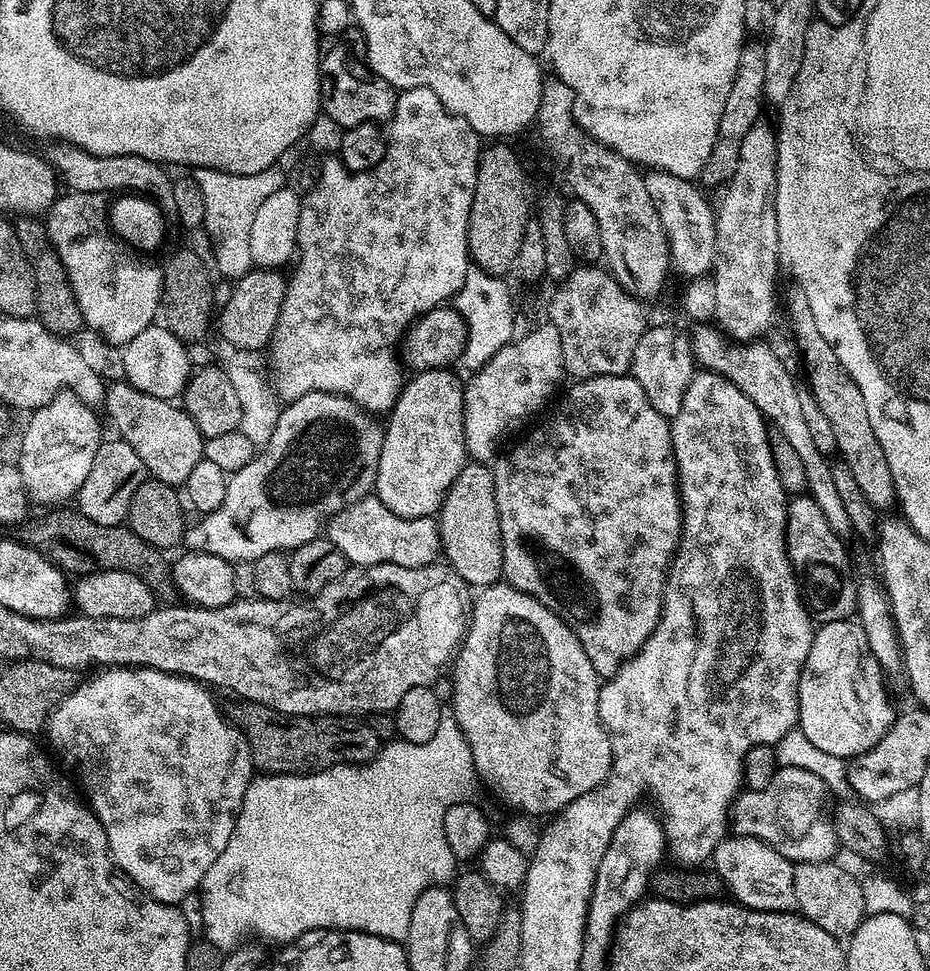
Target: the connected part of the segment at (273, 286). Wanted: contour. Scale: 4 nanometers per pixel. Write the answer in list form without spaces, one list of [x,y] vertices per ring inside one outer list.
[[[253,267],[252,271],[239,277],[231,287],[230,300],[218,308],[221,341],[232,347],[259,353],[267,349],[273,328],[278,322],[278,314],[282,310],[288,289],[285,273],[275,268]]]

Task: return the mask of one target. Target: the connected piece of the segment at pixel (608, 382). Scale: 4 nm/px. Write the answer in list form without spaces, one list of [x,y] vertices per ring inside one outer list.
[[[631,374],[622,376],[595,376],[589,380],[578,380],[571,385],[573,388],[564,396],[564,401],[560,404],[560,409],[553,414],[552,420],[545,422],[541,428],[536,428],[517,448],[512,448],[508,453],[505,451],[491,465],[492,477],[494,478],[494,502],[498,502],[498,522],[502,530],[502,558],[504,559],[504,575],[503,579],[514,585],[518,590],[522,590],[526,594],[530,594],[534,598],[538,598],[538,602],[542,602],[542,606],[546,606],[550,610],[554,610],[566,621],[570,626],[570,630],[578,638],[578,642],[582,642],[582,646],[586,650],[586,658],[590,658],[590,662],[594,666],[597,676],[601,678],[611,678],[626,661],[631,660],[633,656],[639,652],[640,647],[650,639],[652,631],[658,626],[660,621],[660,611],[664,608],[664,589],[668,582],[670,569],[672,566],[672,557],[676,555],[676,549],[680,546],[680,532],[684,529],[684,513],[680,507],[680,485],[676,479],[676,458],[674,454],[674,442],[672,441],[672,425],[670,420],[664,417],[651,405],[645,390],[639,385]]]

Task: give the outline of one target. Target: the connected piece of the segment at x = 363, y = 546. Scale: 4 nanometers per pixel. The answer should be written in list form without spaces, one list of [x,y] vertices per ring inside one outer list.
[[[375,494],[362,498],[334,514],[326,525],[326,538],[342,550],[352,566],[393,564],[421,568],[441,559],[440,526],[433,517],[402,518]]]

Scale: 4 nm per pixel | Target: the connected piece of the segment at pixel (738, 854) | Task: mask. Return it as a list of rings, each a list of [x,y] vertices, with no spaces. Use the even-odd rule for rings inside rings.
[[[729,834],[712,851],[710,864],[715,872],[724,879],[724,887],[730,893],[730,896],[732,892],[731,899],[735,903],[742,904],[746,908],[762,910],[763,912],[791,912],[796,908],[793,861],[786,859],[782,854],[778,854],[778,850],[774,850],[766,842],[749,836]]]

